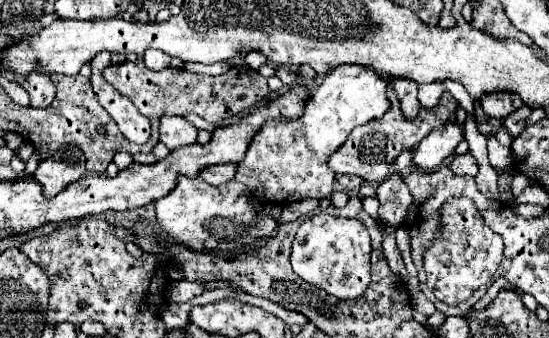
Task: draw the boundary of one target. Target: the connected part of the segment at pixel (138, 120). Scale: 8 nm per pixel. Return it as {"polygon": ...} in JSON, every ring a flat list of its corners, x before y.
{"polygon":[[92,83,100,105,112,115,120,131,132,143,146,143,150,139,150,123,140,111,120,93,110,89,110,83]]}

